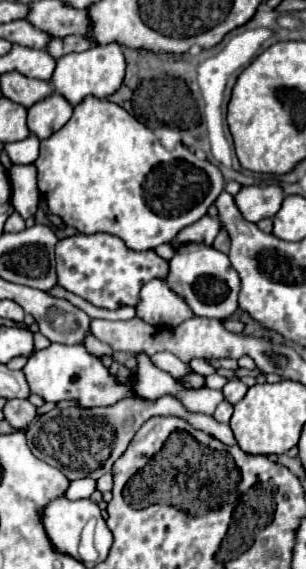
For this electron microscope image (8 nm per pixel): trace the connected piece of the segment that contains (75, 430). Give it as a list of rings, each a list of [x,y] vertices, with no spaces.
[[[162,396],[156,402],[150,400],[122,400],[122,404],[114,404],[110,408],[90,408],[90,410],[78,410],[78,406],[72,406],[70,402],[62,402],[56,408],[52,408],[48,414],[42,414],[36,418],[30,428],[26,430],[26,440],[30,450],[44,460],[46,464],[58,468],[62,474],[66,474],[68,480],[90,476],[98,480],[102,474],[112,470],[112,464],[126,452],[128,444],[132,442],[138,428],[152,416],[180,416],[194,424],[194,428],[208,432],[210,436],[218,438],[224,444],[234,444],[234,434],[228,424],[218,424],[212,416],[204,414],[190,414],[184,410],[184,406],[172,398]]]

